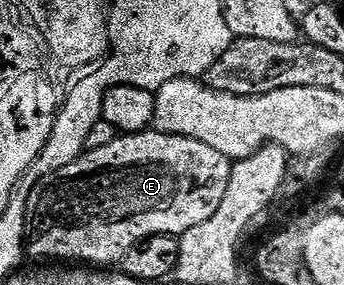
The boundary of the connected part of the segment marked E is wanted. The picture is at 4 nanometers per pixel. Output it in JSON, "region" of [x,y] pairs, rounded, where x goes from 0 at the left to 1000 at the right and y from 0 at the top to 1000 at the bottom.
{"region":[[[445,449],[407,470],[331,477],[311,512],[253,523],[183,596],[157,600],[84,684],[73,888],[99,905],[172,905],[180,926],[340,937],[358,891],[422,835],[468,821],[526,828],[547,800],[593,786],[640,730],[663,674],[672,593],[672,558],[547,477],[462,470]]]}

